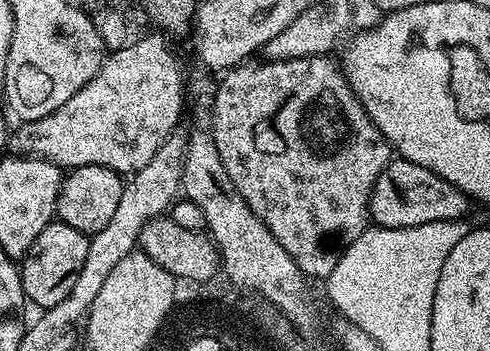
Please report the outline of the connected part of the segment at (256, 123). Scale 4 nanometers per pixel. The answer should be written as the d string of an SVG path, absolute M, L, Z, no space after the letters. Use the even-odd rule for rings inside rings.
M319 56L298 59L284 59L279 62L263 61L263 66L250 66L243 64L234 69L225 71L221 75L214 92L214 104L212 107L212 133L216 140L216 152L220 152L220 160L224 160L224 168L228 168L228 176L232 176L232 184L244 196L248 208L256 212L256 216L280 240L284 252L296 260L296 264L302 269L307 279L325 280L330 277L332 268L340 264L340 256L350 247L355 240L368 229L370 218L370 192L373 190L380 172L392 161L392 147L386 141L386 137L378 131L376 124L368 116L368 112L360 104L360 100L354 96L346 82L341 65L332 60L330 56Z

